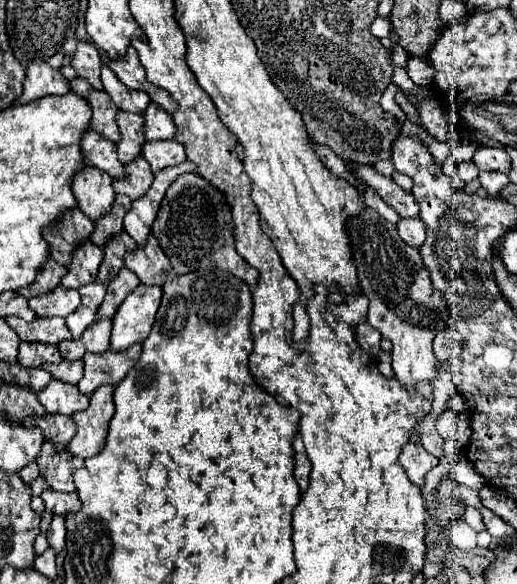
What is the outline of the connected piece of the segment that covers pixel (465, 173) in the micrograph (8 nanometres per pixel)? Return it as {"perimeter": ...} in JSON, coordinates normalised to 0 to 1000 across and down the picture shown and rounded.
{"perimeter":[[[905,276],[905,279],[894,279],[894,283],[890,283],[890,307],[894,307],[897,313],[917,310],[921,303],[925,303],[925,289],[921,289],[921,283],[917,283],[913,276]]]}

